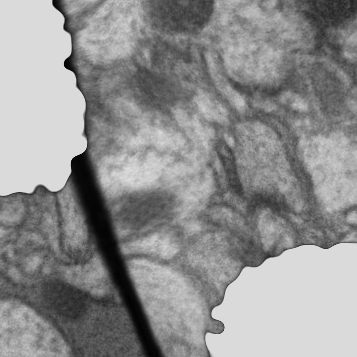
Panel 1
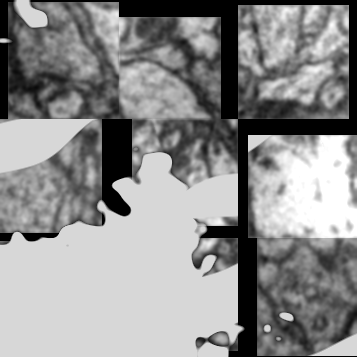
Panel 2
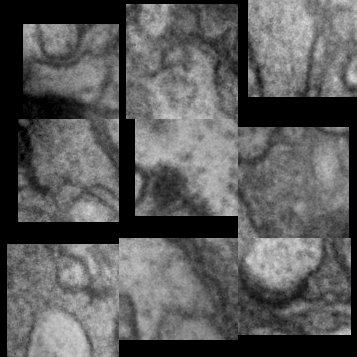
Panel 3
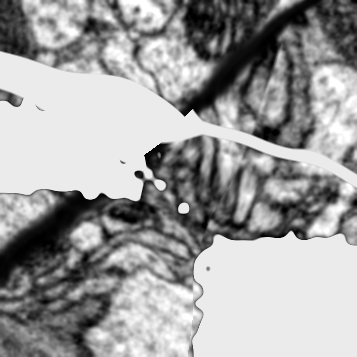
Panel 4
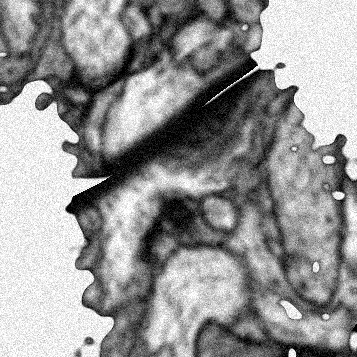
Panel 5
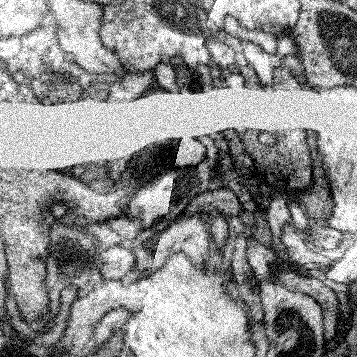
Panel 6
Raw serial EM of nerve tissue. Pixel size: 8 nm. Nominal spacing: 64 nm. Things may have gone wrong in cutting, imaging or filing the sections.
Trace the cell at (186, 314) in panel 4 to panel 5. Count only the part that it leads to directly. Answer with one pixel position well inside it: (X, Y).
(193, 289)

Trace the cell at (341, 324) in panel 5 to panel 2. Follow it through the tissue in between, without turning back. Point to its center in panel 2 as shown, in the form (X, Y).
(300, 86)

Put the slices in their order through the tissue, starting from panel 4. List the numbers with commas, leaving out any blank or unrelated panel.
4, 6, 1, 2, 3, 5

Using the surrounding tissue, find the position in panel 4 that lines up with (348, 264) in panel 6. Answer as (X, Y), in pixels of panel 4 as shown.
(329, 219)

